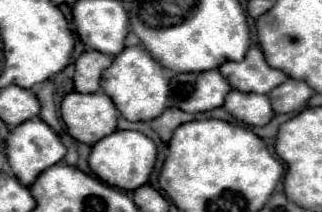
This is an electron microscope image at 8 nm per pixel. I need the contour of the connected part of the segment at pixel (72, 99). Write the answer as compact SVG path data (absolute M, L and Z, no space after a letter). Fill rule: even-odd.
M69 92L61 102L61 118L69 134L89 146L117 130L117 116L119 112L105 92Z

